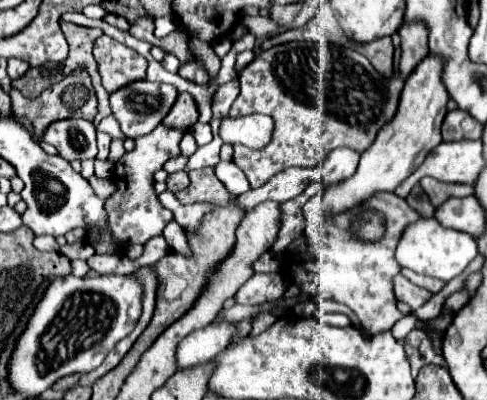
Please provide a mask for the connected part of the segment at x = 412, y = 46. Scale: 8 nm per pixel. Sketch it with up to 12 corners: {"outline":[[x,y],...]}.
{"outline":[[405,23],[401,35],[399,77],[429,55],[427,27]]}

